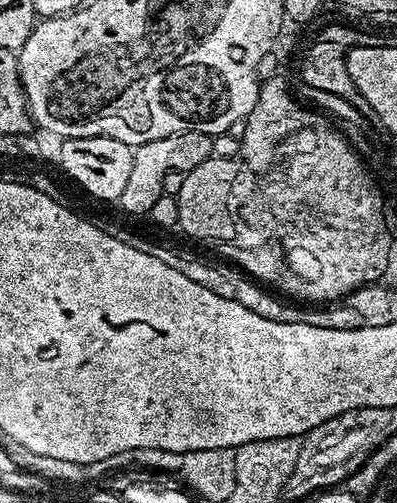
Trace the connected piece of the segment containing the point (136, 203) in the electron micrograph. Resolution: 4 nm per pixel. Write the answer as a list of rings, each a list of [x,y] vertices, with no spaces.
[[[185,131],[174,133],[165,139],[153,139],[144,145],[134,146],[133,149],[133,171],[129,171],[129,179],[125,183],[125,191],[121,191],[117,202],[127,213],[150,214],[153,203],[157,203],[159,197],[164,196],[163,180],[170,173],[182,175],[189,172],[197,163],[205,163],[205,159],[212,156],[211,149],[212,134],[201,131]]]

